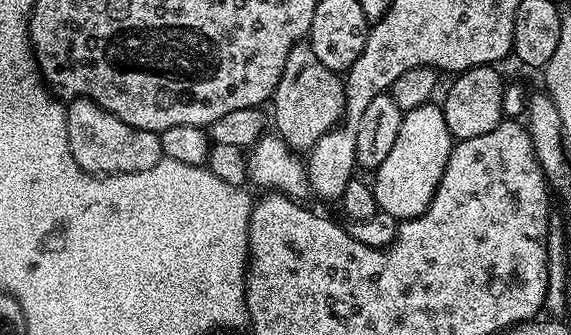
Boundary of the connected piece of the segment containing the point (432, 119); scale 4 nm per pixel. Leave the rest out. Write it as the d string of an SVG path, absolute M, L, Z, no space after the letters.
M429 102L404 113L398 139L394 141L389 156L382 161L382 166L374 170L376 180L373 179L371 185L377 209L390 214L397 222L425 212L438 190L438 182L442 182L453 143L439 103Z

